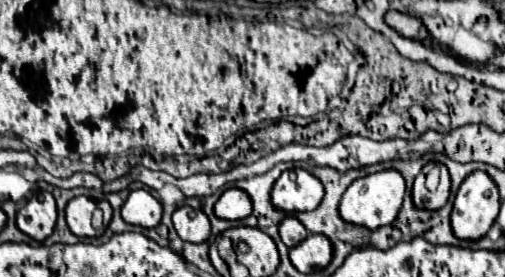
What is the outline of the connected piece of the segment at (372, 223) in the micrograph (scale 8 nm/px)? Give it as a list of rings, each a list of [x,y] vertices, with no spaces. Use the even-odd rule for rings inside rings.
[[[390,168],[390,170],[368,174],[364,178],[354,180],[348,186],[348,190],[344,192],[342,202],[340,202],[340,216],[346,222],[358,224],[358,226],[368,226],[370,230],[376,230],[388,222],[394,222],[396,214],[400,212],[402,200],[404,200],[404,192],[406,192],[406,182],[398,170]]]

